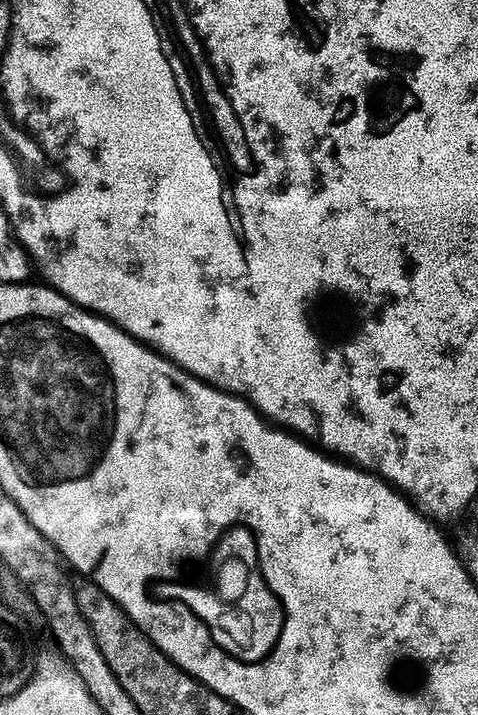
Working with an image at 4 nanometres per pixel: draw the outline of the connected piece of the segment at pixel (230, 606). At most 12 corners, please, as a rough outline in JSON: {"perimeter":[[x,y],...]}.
{"perimeter":[[248,520],[152,576],[232,664],[276,656],[288,604]]}

